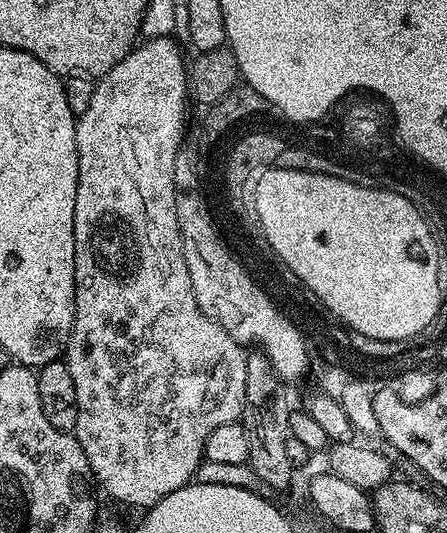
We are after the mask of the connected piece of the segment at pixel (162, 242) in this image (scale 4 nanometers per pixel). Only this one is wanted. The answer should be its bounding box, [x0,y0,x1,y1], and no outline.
[64,37,247,509]

